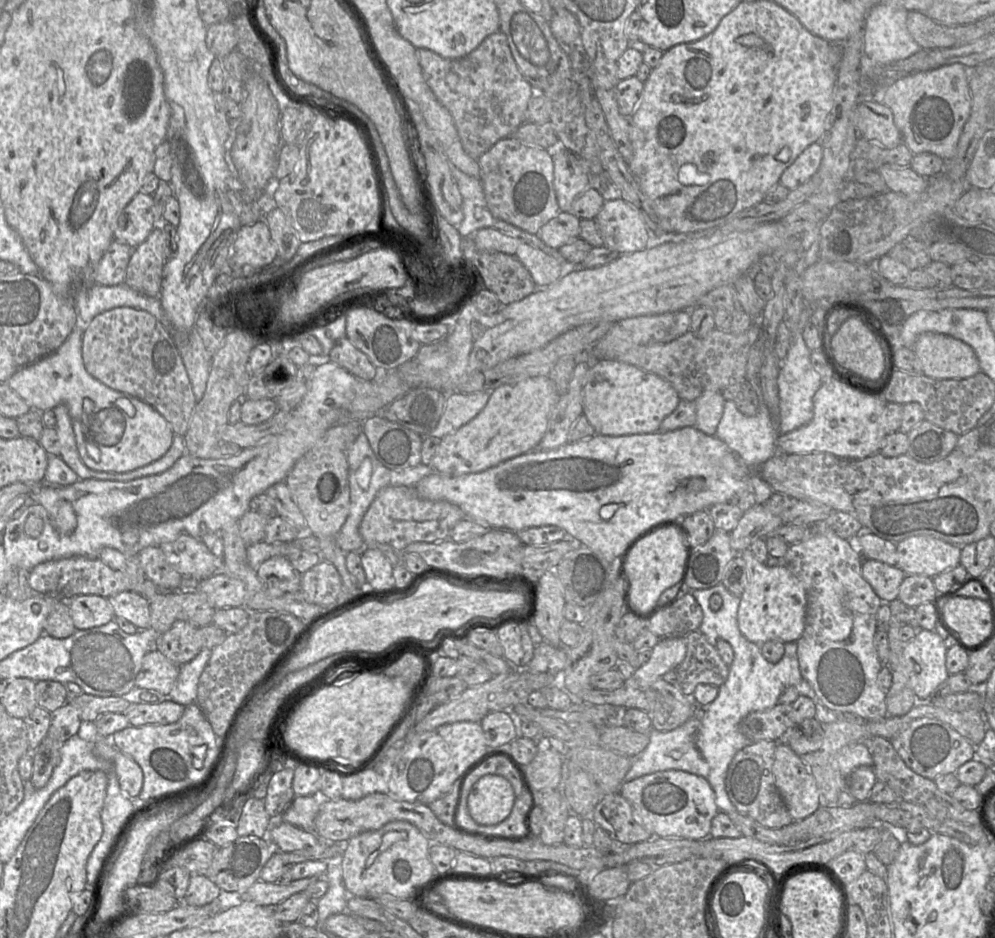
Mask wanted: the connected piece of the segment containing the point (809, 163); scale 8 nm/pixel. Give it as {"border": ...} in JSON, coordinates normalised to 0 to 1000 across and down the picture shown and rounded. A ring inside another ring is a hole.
{"border":[[[824,151],[813,155],[801,170],[790,179],[784,188],[783,195],[793,203],[814,191],[824,178],[827,167],[827,157]]]}

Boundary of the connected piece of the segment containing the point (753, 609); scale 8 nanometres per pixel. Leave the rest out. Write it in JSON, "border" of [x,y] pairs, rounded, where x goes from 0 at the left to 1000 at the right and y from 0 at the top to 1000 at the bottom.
{"border":[[[752,584],[744,591],[751,604],[751,622],[744,635],[742,668],[753,683],[766,688],[781,682],[801,684],[809,670],[811,635],[805,620],[788,603],[773,604],[763,599]]]}

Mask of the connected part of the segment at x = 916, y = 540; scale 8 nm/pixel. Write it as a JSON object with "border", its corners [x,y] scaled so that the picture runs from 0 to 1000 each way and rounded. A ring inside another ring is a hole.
{"border":[[[917,571],[904,578],[901,583],[902,603],[911,613],[938,616],[965,601],[965,583],[936,571]]]}

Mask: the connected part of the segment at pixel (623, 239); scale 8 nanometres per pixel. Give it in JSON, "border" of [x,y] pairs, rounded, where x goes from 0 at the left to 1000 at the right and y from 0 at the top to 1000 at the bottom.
{"border":[[[625,211],[608,214],[597,235],[611,265],[634,271],[649,264],[650,240],[644,227]]]}

